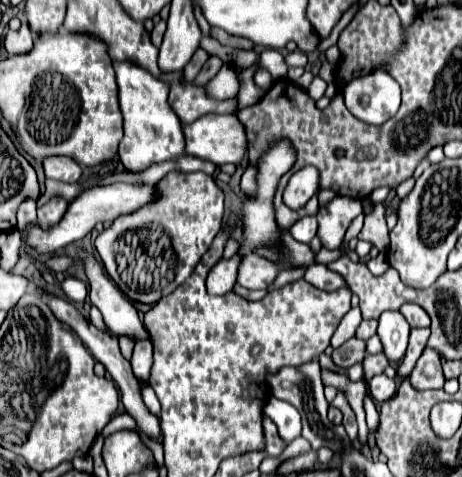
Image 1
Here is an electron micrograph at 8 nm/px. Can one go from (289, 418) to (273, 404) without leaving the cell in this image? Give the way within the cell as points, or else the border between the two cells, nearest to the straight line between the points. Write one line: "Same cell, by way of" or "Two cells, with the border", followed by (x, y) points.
Same cell, by way of (284, 411)

